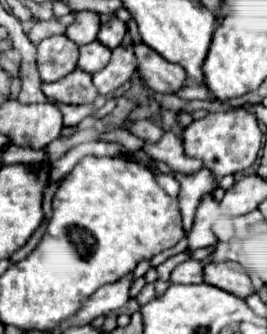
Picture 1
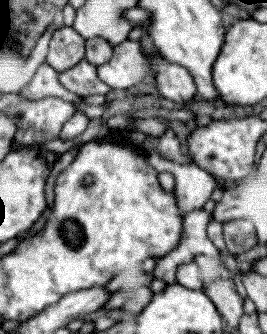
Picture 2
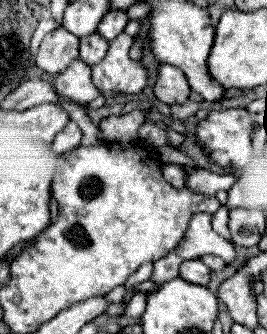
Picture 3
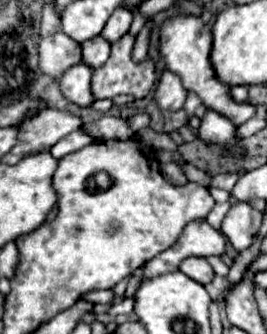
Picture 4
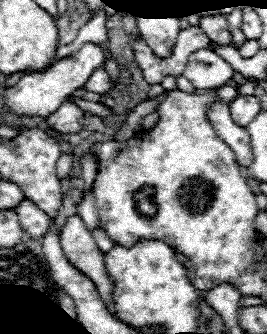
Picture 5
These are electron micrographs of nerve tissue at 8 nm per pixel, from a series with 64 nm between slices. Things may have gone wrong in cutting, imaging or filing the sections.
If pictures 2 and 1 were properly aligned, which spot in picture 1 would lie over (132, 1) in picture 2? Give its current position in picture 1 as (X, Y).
(126, 0)

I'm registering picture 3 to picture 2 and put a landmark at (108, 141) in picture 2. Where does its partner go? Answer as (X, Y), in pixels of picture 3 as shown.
(106, 149)

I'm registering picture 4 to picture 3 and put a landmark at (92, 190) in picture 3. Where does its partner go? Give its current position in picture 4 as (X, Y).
(96, 187)

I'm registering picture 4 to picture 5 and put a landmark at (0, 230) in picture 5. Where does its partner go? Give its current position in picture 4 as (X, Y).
(59, 46)

